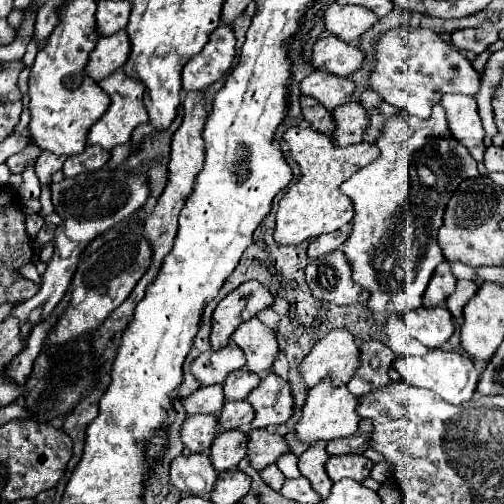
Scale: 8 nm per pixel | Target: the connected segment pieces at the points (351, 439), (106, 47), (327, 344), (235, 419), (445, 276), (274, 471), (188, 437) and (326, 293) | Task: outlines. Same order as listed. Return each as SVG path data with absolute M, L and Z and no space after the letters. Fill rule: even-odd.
M363 419L353 435L329 441L327 443L327 453L329 455L361 455L369 447L371 431L373 431L373 425Z
M123 29L117 35L101 37L97 41L95 49L89 55L89 63L85 65L85 73L99 83L115 69L119 69L127 57L129 57L129 37L125 35Z
M333 329L313 345L309 355L301 361L299 375L311 389L321 379L329 377L333 387L345 385L357 369L359 345L347 329Z
M227 401L219 415L219 429L231 431L231 429L249 429L251 421L255 417L253 407L247 401Z
M443 261L437 271L433 273L433 279L429 281L429 287L423 295L423 307L439 307L439 305L445 305L445 299L453 293L453 287L455 287L457 279L453 277L451 269L449 269L449 263Z
M273 463L271 467L265 467L265 469L261 471L261 479L263 479L271 489L279 491L279 489L281 489L281 483L285 481L285 475L281 475L281 471L277 469L277 465Z
M187 415L181 425L181 441L189 453L205 453L215 439L215 415Z
M341 249L311 261L305 267L305 279L313 297L333 305L367 303L369 299L369 293L353 283L351 267Z

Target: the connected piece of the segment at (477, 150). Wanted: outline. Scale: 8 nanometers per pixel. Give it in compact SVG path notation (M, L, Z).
M447 93L443 95L441 105L447 111L447 121L449 121L449 129L453 131L453 137L459 139L469 149L473 159L483 161L485 131L477 113L475 97Z

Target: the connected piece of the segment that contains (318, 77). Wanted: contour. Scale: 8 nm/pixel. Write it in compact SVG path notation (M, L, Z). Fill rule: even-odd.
M313 71L299 83L301 95L317 99L327 111L333 111L339 105L345 105L355 91L355 85L347 77L329 75L323 71Z

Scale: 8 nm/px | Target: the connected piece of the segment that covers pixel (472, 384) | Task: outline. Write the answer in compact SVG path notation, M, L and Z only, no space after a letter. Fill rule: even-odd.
M431 349L429 353L417 357L403 357L403 359L395 359L393 361L395 369L401 373L401 377L415 385L415 387L425 387L431 389L433 393L437 393L441 399L445 399L451 405L461 405L465 401L469 401L473 397L473 393L477 391L477 383L479 383L479 369L475 367L475 361L465 355L465 353L455 353L455 351L443 351L443 349Z

